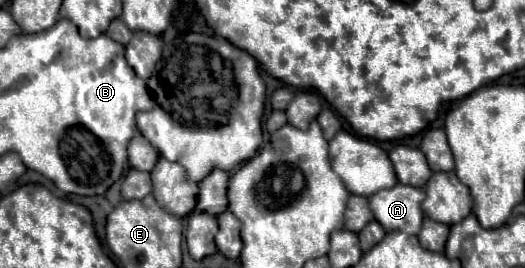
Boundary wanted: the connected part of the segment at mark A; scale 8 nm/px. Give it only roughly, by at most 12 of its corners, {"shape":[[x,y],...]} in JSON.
{"shape":[[412,185],[370,197],[374,219],[386,231],[418,235],[424,191]]}

